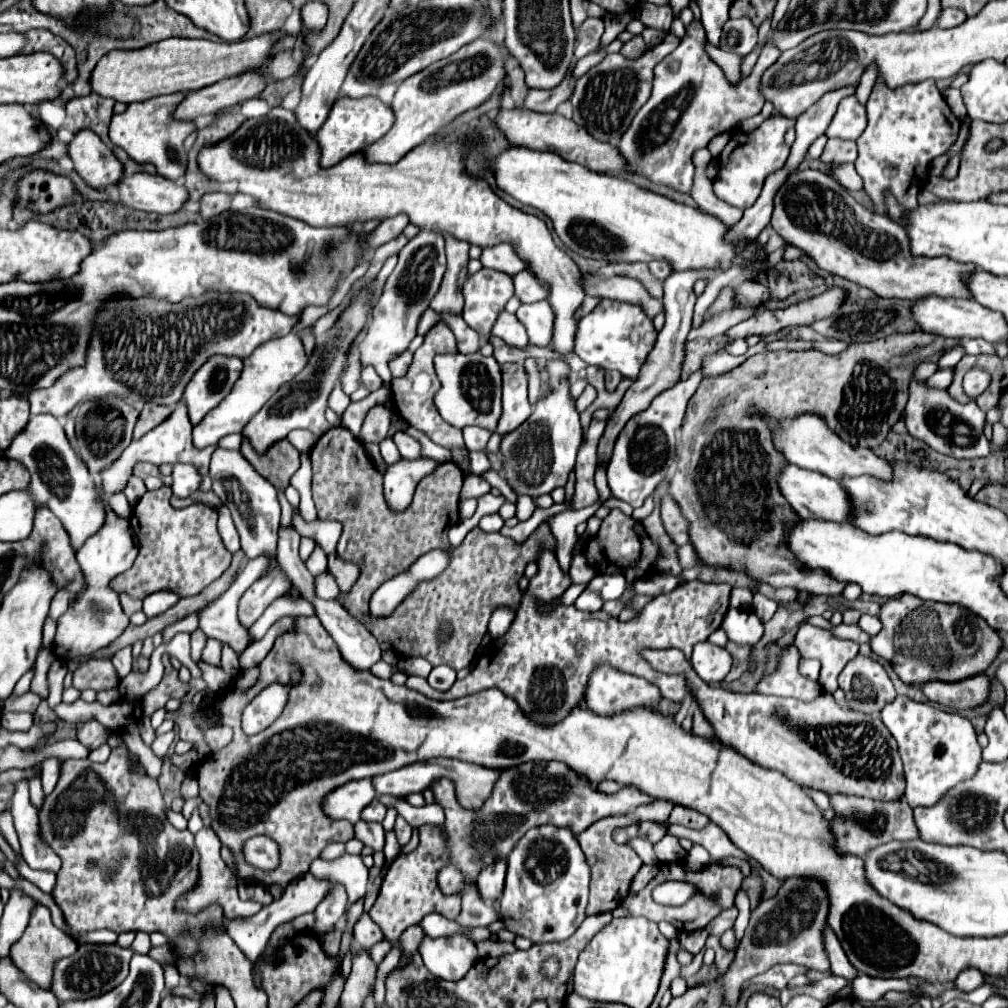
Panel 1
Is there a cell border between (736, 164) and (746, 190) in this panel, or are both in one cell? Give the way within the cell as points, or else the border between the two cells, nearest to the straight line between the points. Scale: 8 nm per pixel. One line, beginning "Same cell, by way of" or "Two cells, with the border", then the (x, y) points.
Same cell, by way of (739, 176)

